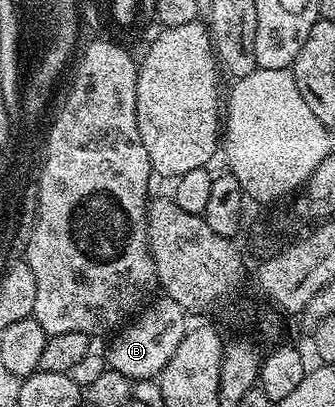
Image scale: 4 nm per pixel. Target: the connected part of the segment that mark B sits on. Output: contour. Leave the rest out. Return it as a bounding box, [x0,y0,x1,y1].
[104,294,188,381]

